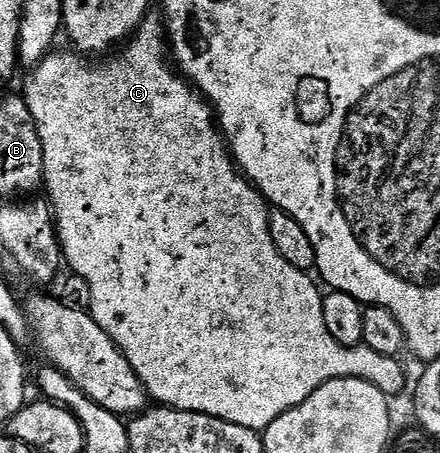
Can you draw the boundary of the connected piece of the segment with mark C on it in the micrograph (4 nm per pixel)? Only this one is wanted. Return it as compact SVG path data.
M153 16L146 17L132 37L109 56L114 58L106 57L102 66L88 66L85 63L88 61L77 52L46 54L42 62L28 71L29 79L23 91L38 128L39 140L42 141L45 165L43 190L53 211L61 252L67 266L89 285L90 302L87 309L95 324L99 324L99 328L103 328L103 332L107 332L107 336L111 336L113 343L121 349L123 356L127 356L127 364L135 368L135 376L139 376L145 385L146 395L154 403L169 406L172 410L215 416L258 432L264 432L272 422L279 420L279 416L303 404L311 392L331 380L358 378L375 384L375 388L382 390L386 396L399 393L405 386L405 370L397 358L379 356L379 352L371 352L371 348L364 344L340 346L331 332L327 332L327 323L323 321L323 294L317 291L318 283L313 283L306 271L287 264L287 260L279 256L269 232L270 207L257 187L238 170L209 103L171 65L163 26L158 19L157 22Z

